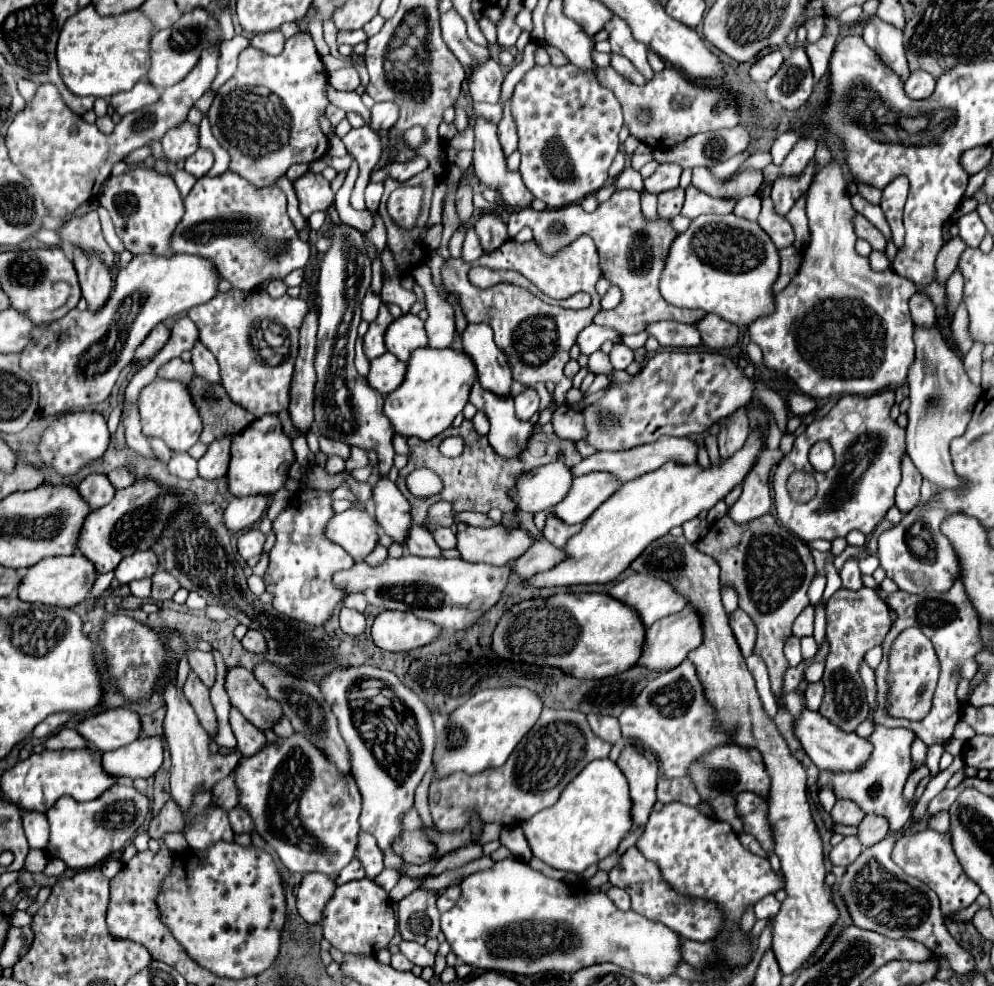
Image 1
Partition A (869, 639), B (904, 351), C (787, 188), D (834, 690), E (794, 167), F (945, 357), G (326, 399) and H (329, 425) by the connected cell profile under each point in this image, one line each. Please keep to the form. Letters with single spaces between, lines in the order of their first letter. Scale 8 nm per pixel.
A D
B
C
E
F
G H

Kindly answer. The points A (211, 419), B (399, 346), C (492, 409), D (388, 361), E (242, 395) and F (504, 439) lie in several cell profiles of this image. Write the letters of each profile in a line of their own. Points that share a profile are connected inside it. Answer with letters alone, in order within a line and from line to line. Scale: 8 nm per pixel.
A
B
C F
D
E

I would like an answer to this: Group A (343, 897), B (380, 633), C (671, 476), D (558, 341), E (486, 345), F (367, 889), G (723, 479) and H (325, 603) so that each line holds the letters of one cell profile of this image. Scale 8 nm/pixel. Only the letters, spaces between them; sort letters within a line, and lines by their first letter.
A F
B
C G
D
E
H

